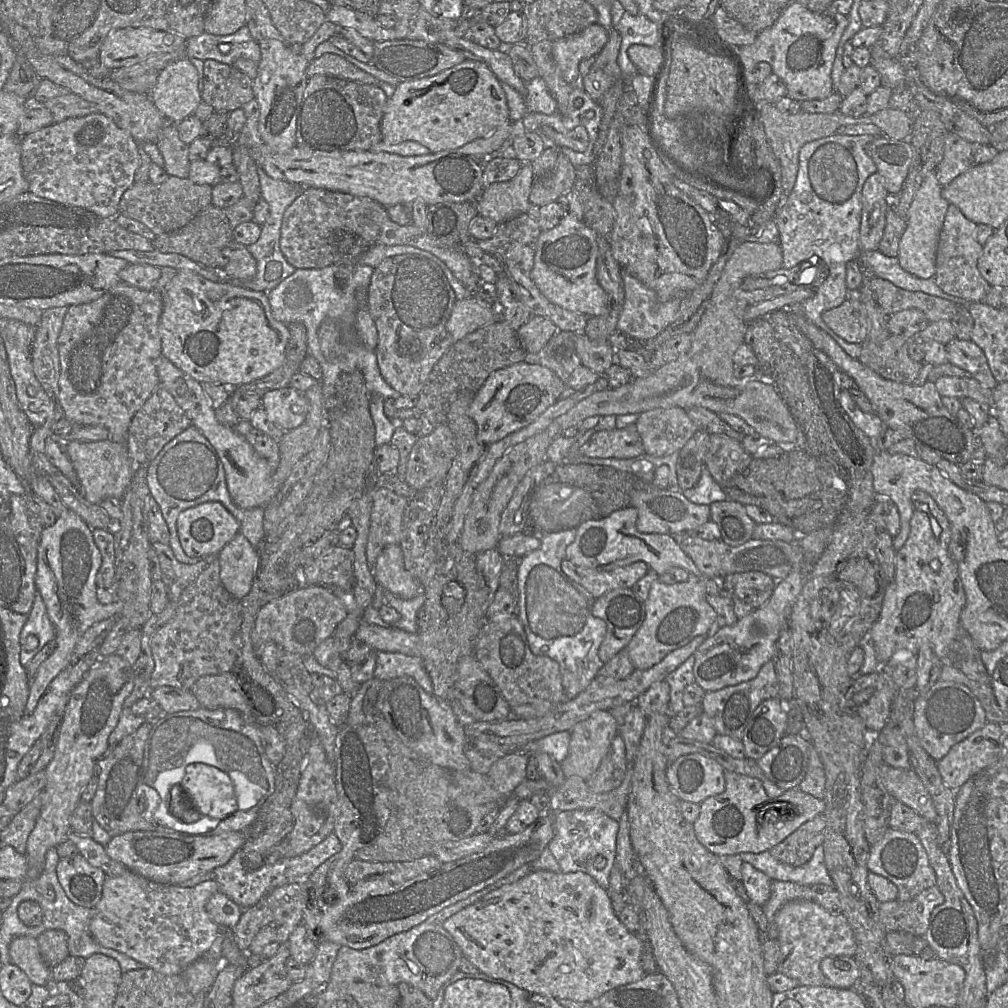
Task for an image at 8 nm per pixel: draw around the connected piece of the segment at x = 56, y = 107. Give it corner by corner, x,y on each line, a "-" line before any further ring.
73,93
48,99
43,104
51,112
54,123
62,122
67,118
99,113
99,109
94,103

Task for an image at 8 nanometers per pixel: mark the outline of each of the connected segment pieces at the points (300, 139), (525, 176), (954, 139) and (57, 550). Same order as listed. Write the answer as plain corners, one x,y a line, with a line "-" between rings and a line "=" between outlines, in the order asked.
327,75
309,78
297,119
296,145
326,152
370,151
382,141
380,123
387,99
377,85
=
523,163
511,180
495,182
483,189
478,198
479,215
500,224
528,213
529,195
535,182
531,164
=
949,132
944,143
943,158
936,167
936,176
942,187
969,169
990,162
999,152
992,145
968,142
=
68,510
56,520
54,525
45,527
42,531
35,583
56,629
56,648
30,680
25,715
33,713
38,700
51,681
75,662
74,648
85,631
98,622
110,617
118,617
122,613
124,603
121,599
115,597
107,605
101,604
97,599
96,575
102,557
94,542
92,530
80,516

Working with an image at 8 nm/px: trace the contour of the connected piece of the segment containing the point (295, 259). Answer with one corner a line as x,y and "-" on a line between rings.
305,188
285,210
280,229
280,249
295,269
320,269
338,262
338,235
352,232
366,241
366,247
377,243
378,226
362,214
361,197
338,191

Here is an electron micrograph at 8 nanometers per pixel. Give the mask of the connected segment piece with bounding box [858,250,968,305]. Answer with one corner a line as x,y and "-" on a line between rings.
878,250
864,251
859,254
858,262
873,277
885,279
904,290
923,292
949,300
957,305
968,305
963,299
943,292
937,286
935,277
921,279
906,272
900,266
898,257
887,257

